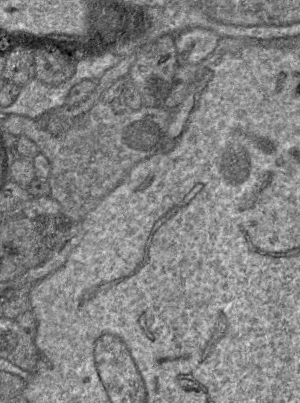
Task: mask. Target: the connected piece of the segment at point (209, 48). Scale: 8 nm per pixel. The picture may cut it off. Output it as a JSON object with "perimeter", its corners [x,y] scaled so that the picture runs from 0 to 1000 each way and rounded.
{"perimeter":[[[650,67],[580,87],[593,161],[660,159],[720,119],[733,92],[707,74]]]}

